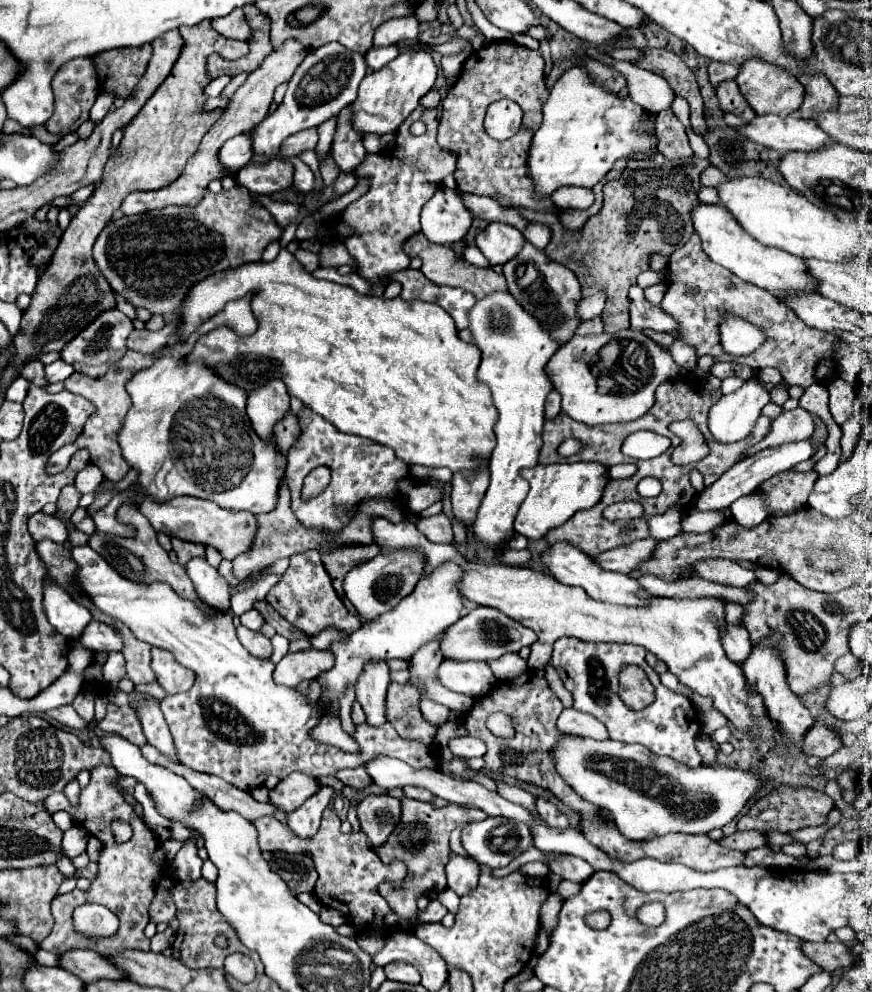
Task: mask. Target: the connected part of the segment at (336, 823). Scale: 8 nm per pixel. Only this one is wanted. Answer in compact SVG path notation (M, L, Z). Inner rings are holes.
M326 808L322 814L322 826L318 830L318 836L312 838L312 842L304 842L302 838L298 838L296 834L292 834L292 830L288 826L284 826L282 822L278 822L276 818L258 818L258 822L252 822L258 830L258 842L260 842L260 850L286 850L286 852L310 852L316 864L316 872L318 872L318 882L316 882L316 896L320 898L320 902L328 908L336 908L340 912L344 912L344 916L348 918L348 922L370 922L370 928L404 928L404 930L412 930L414 924L420 922L440 922L442 916L448 913L446 906L440 900L433 899L428 902L428 906L424 910L416 912L416 918L412 920L400 920L394 916L394 912L390 912L386 908L384 898L378 894L378 884L382 880L396 880L402 882L406 870L404 864L394 862L392 866L384 866L376 854L376 850L372 846L368 846L368 838L366 834L354 832L354 834L344 834L340 830L340 818L336 816L336 812L332 808Z

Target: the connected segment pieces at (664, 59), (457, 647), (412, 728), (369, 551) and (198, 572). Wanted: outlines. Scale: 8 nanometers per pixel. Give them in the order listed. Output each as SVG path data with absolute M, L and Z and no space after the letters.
M654 48L654 50L644 50L644 54L646 58L638 66L664 76L670 88L688 100L692 130L696 134L704 134L706 124L704 124L704 114L702 114L702 96L700 96L692 70L670 50Z
M476 606L472 612L462 616L456 624L444 630L444 636L440 640L440 650L444 660L490 662L506 652L518 652L522 646L530 646L534 642L536 642L536 634L526 626L522 626L520 622L508 618L504 612L490 606Z
M396 682L390 684L388 688L388 698L386 698L386 710L388 710L388 720L404 740L416 740L422 744L430 744L434 738L436 728L430 726L418 708L418 698L416 690L412 690L408 684L400 686Z
M376 542L368 544L368 546L362 546L362 544L354 544L354 546L334 546L332 550L320 550L320 558L322 558L322 564L326 568L326 572L330 574L332 578L332 584L334 584L334 590L338 592L338 596L344 600L344 588L342 588L342 582L344 582L344 576L354 568L358 566L360 562L366 562L374 556L380 554L380 546Z
M190 558L186 564L186 574L194 582L200 600L216 610L230 608L230 586L218 570L206 562L206 558Z

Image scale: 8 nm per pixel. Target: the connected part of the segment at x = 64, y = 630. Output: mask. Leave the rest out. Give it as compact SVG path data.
M56 586L44 588L44 612L48 622L68 640L76 640L80 630L92 620L88 608L72 600L72 596L64 590L56 590Z

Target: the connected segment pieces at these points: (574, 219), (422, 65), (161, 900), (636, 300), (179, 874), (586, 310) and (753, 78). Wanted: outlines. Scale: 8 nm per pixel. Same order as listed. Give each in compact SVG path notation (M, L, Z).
M612 169L604 179L592 188L596 200L591 207L586 208L586 210L564 210L564 212L560 212L560 224L562 224L566 230L570 230L570 232L582 230L582 224L584 224L590 216L597 214L603 206L602 189L604 185L607 182L620 177L621 174L622 170Z
M410 50L398 54L392 62L388 62L384 68L366 74L364 82L360 82L358 98L352 104L352 124L354 128L364 136L368 132L376 134L386 134L386 132L396 132L400 122L418 106L418 100L432 90L436 82L438 68L432 60L432 54L426 50Z
M166 876L164 880L162 880L162 884L160 884L160 894L156 894L156 898L154 898L154 902L150 904L150 920L152 922L166 922L172 930L178 930L178 922L176 922L176 918L174 918L174 914L176 914L176 906L174 906L174 902L172 902L172 898L168 898L168 894L166 894L166 890L172 886L172 878L170 876Z
M634 284L630 288L628 294L630 300L630 326L636 330L666 330L666 332L674 332L676 334L676 322L672 322L672 318L668 318L668 314L664 314L664 310L660 306L652 306L646 298L644 292L638 284Z
M192 832L192 836L184 842L184 846L178 850L174 862L172 862L172 876L180 880L196 880L200 878L200 868L202 868L202 858L198 856L198 846L196 840L200 834Z
M598 292L598 294L592 294L592 296L586 296L580 300L580 306L578 306L578 314L582 320L588 320L588 318L594 318L594 316L600 316L602 310L604 310L604 302L606 302L606 292Z
M748 58L744 64L738 66L736 84L740 88L740 94L748 100L748 104L756 114L788 116L796 112L804 100L804 86L796 80L794 74L790 74L780 66L772 66L770 62L764 62L760 58Z

